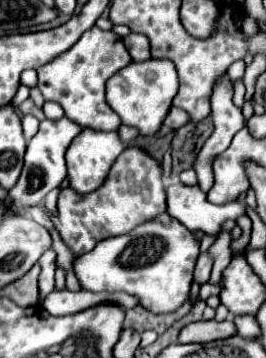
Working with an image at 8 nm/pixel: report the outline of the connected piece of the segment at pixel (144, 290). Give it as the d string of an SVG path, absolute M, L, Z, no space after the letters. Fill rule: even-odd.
M167 213L139 225L129 235L99 241L95 249L75 257L73 271L87 291L125 291L137 295L141 305L153 313L175 311L189 295L195 261L199 257L199 241L187 227Z

